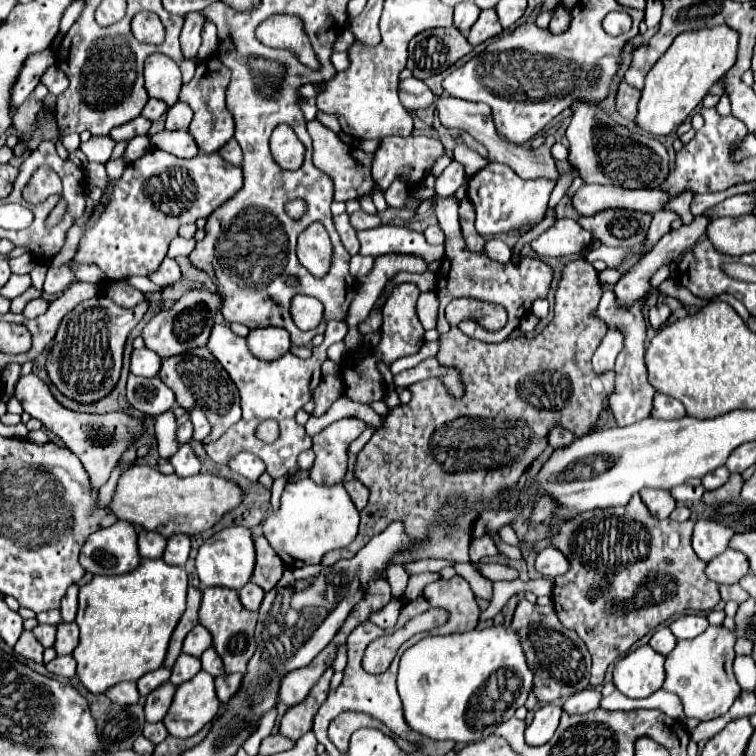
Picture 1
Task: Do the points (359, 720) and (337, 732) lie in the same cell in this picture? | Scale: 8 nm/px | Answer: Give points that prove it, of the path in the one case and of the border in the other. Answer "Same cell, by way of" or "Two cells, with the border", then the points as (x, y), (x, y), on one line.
Same cell, by way of (348, 726)

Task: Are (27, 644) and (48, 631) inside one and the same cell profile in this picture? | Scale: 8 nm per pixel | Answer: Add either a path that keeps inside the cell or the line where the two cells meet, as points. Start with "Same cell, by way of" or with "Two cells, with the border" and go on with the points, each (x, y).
Two cells, with the border (33, 631), (33, 634), (37, 637), (37, 640), (39, 640), (39, 642), (43, 645), (43, 648), (46, 649)

